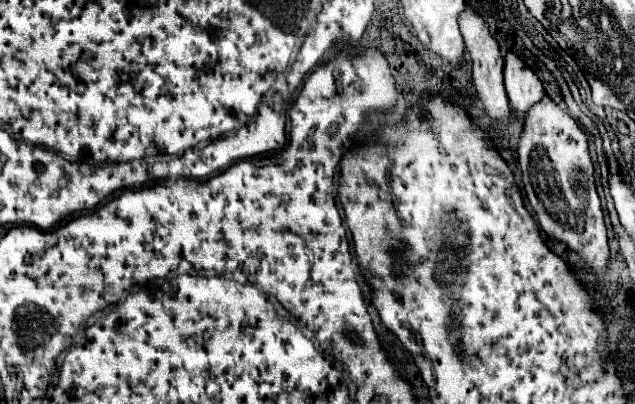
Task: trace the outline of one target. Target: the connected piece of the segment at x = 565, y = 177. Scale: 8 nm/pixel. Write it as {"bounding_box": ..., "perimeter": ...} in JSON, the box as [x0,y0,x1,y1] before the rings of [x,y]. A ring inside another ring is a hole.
{"bounding_box":[517,96,609,276],"perimeter":[[[545,96],[525,116],[517,154],[523,174],[523,188],[541,230],[579,252],[597,276],[605,274],[609,246],[595,186],[595,166],[589,156],[587,136],[575,118]]]}

